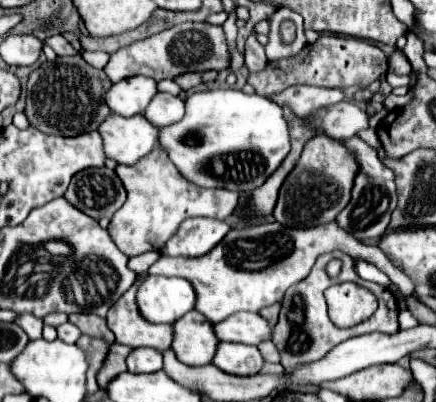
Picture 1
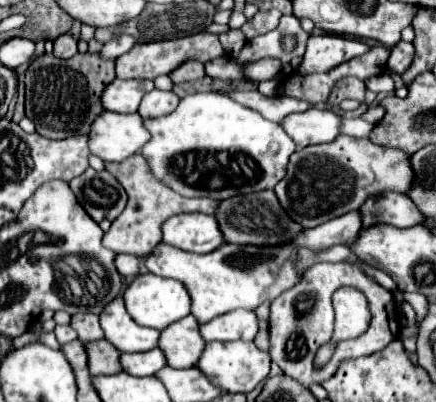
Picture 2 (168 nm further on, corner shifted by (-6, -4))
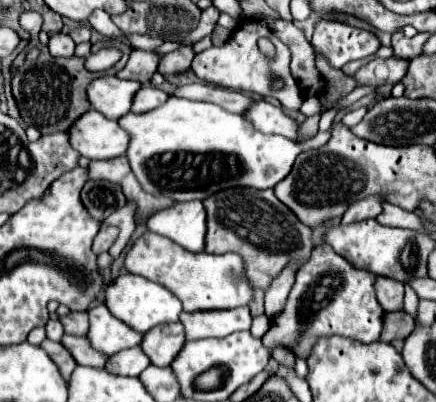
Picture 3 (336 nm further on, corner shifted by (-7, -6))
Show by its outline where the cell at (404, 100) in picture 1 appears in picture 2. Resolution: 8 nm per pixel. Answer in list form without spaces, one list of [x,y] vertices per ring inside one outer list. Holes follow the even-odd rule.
[[[371,104],[371,106],[367,108],[367,112],[363,112],[363,114],[361,114],[361,118],[363,118],[365,122],[369,122],[369,124],[375,124],[375,122],[379,122],[379,120],[383,118],[383,114],[385,114],[385,110],[383,110],[381,106]]]

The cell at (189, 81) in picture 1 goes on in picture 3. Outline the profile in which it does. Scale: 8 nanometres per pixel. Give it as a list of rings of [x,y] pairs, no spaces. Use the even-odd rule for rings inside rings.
[[[180,48],[176,52],[168,52],[162,56],[158,72],[162,76],[176,76],[176,74],[188,72],[192,68],[192,60],[194,60],[192,48]]]

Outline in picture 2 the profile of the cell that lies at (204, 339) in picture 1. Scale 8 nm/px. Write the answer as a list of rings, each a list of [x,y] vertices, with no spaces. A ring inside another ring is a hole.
[[[193,316],[169,324],[159,334],[159,348],[167,356],[167,366],[171,368],[193,368],[203,346],[205,340],[199,336],[199,322]]]

